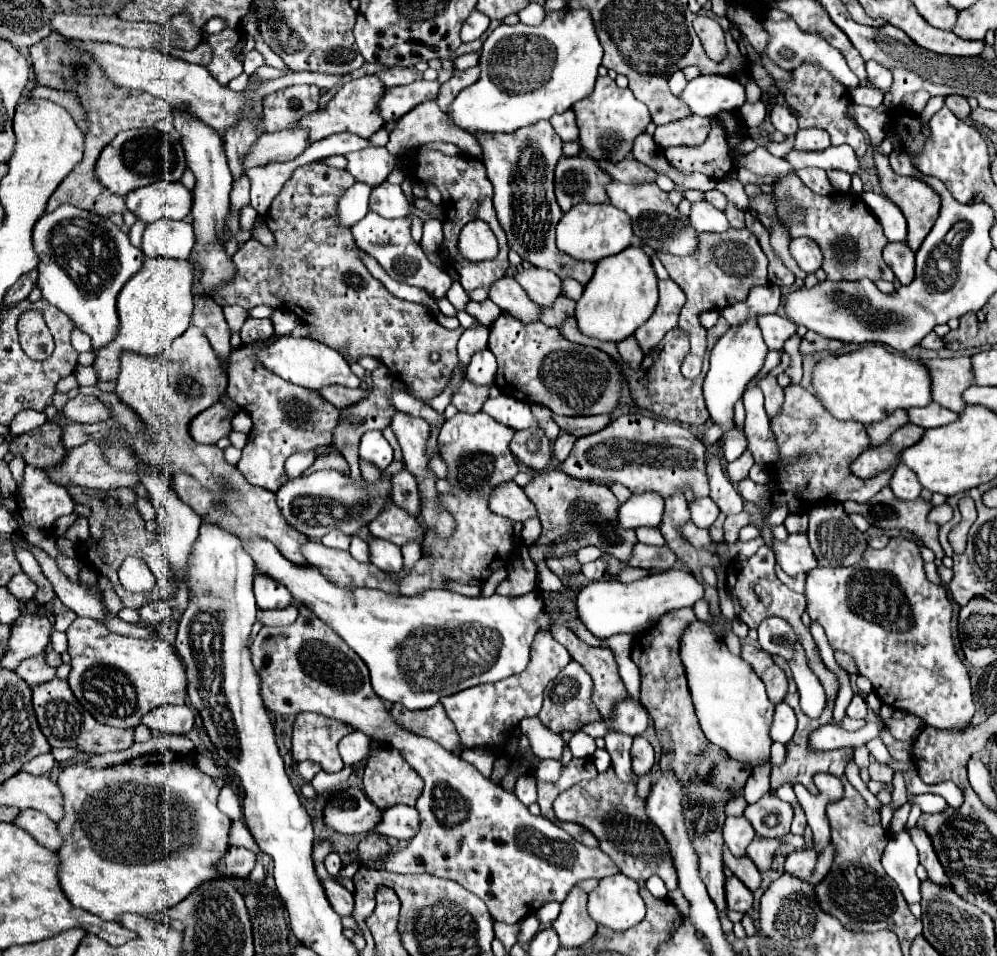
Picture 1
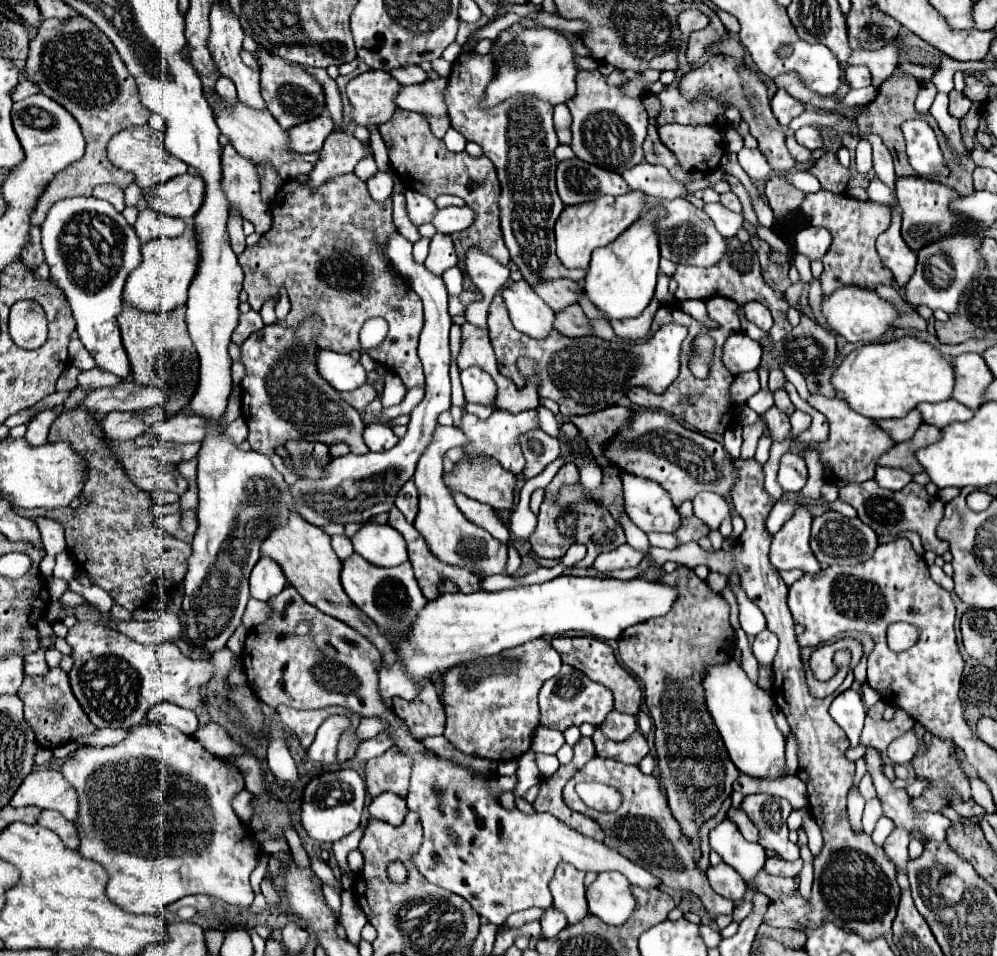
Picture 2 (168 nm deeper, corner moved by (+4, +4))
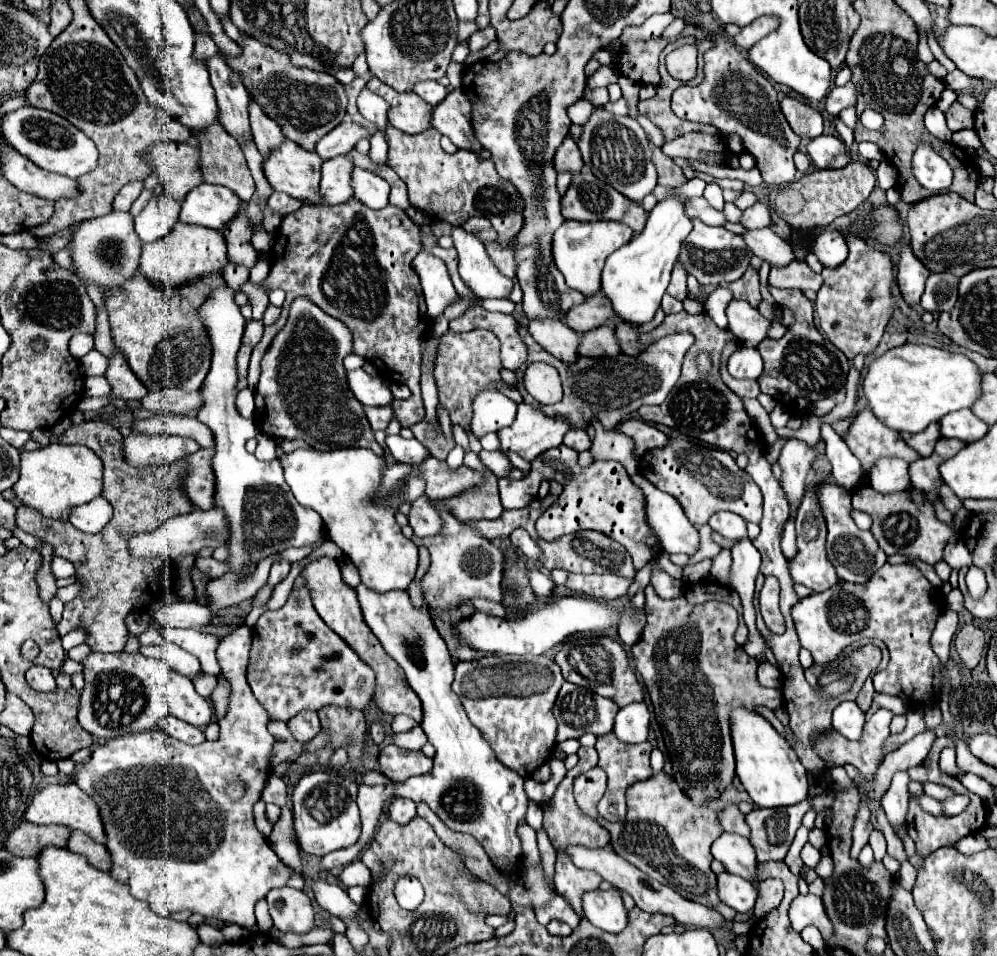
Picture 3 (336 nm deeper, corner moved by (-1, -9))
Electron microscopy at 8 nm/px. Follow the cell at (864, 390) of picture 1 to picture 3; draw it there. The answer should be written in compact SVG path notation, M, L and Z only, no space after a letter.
M903 344L887 350L869 364L861 390L869 410L891 430L921 432L945 414L971 408L979 398L981 372L963 354L951 354L925 344Z

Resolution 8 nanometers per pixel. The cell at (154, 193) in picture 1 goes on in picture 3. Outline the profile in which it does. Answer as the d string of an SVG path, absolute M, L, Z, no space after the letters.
M199 184L183 198L179 222L221 230L223 224L235 216L239 202L241 200L223 186Z

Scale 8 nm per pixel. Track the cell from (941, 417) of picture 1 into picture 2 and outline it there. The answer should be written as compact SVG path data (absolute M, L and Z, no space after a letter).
M948 399L948 401L942 401L942 403L922 403L922 405L918 405L918 411L922 413L926 423L936 425L938 429L942 429L950 423L968 421L968 419L974 417L972 409L968 409L966 405L962 405L954 399Z

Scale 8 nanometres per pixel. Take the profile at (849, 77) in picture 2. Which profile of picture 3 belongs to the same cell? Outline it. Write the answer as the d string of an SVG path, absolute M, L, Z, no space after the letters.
M847 82L845 86L835 86L827 100L825 100L825 110L833 116L837 116L843 108L849 108L849 106L855 106L857 104L857 98L859 98L859 88L853 84L853 82Z

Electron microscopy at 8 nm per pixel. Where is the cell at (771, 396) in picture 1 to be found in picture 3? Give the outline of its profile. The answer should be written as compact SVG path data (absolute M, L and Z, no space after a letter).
M787 438L781 448L781 454L779 454L779 466L783 470L781 486L787 494L791 516L795 516L797 506L805 494L805 476L811 468L815 454L814 450L797 438Z

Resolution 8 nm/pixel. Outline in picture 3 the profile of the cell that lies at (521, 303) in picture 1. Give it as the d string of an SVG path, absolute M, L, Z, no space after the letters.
M533 318L533 320L529 320L527 330L533 336L533 340L541 348L545 348L551 356L555 356L557 360L571 362L579 356L577 354L579 334L575 334L571 328L567 328L567 324L563 324L561 320Z

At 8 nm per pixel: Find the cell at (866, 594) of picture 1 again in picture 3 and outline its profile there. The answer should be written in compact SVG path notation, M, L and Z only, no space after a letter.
M887 562L865 584L837 582L831 590L801 598L793 606L791 614L793 614L793 620L795 620L795 628L797 628L801 646L807 648L811 652L813 660L819 662L819 664L829 664L829 662L837 660L841 656L841 652L849 644L857 642L859 638L879 638L879 640L883 640L887 644L891 660L889 660L889 664L887 664L887 668L883 672L875 674L875 690L881 692L881 694L897 696L907 704L909 710L917 710L917 708L927 708L927 706L939 702L945 688L947 688L949 696L953 696L961 686L961 676L963 674L959 670L957 660L949 658L943 664L929 646L929 638L931 638L931 634L935 630L935 622L943 614L943 610L945 610L943 592L939 588L935 588L919 572L919 568L915 564L889 564Z

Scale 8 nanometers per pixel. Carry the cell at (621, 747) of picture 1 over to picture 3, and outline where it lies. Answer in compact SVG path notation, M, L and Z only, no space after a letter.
M629 704L627 708L621 708L615 716L615 736L625 744L645 742L649 732L649 710L641 704Z

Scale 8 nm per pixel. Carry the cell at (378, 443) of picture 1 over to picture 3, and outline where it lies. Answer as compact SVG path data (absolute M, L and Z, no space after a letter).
M399 434L397 436L387 436L385 446L387 446L387 450L393 454L393 458L397 462L413 462L413 464L417 464L419 460L423 460L423 456L427 452L425 446L417 438L405 440Z

